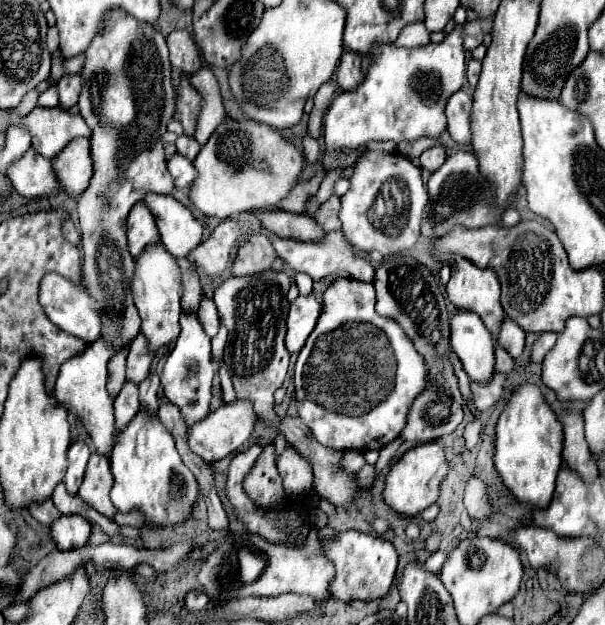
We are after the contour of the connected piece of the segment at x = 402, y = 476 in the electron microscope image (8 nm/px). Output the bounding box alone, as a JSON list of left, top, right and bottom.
[383,443,449,517]

